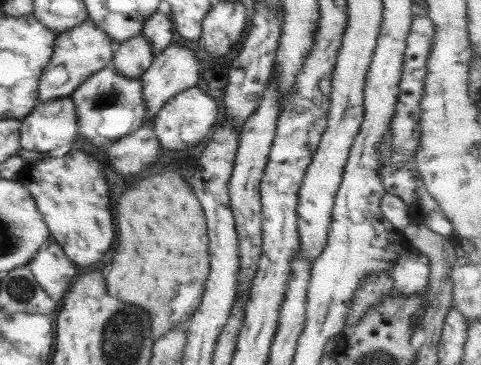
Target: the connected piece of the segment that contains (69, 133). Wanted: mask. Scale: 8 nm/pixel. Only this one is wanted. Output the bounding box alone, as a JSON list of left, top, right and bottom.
[20,96,78,153]

